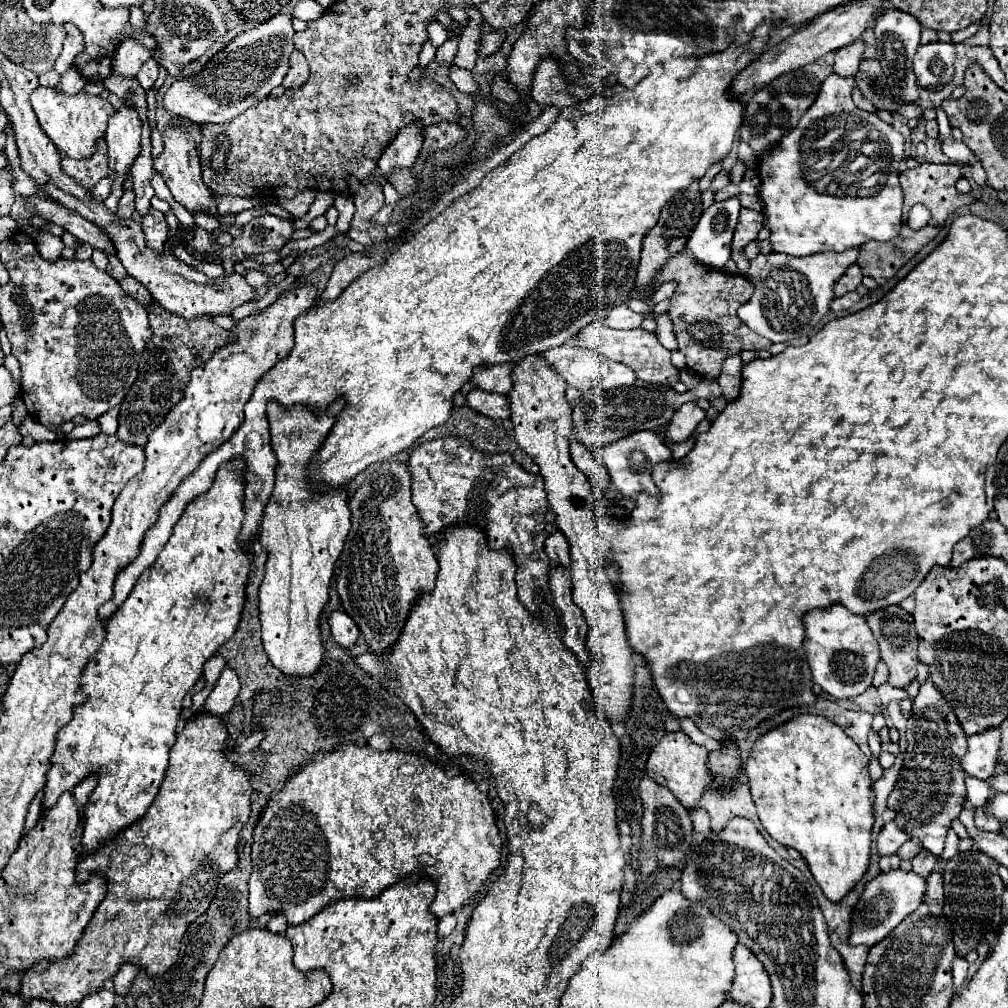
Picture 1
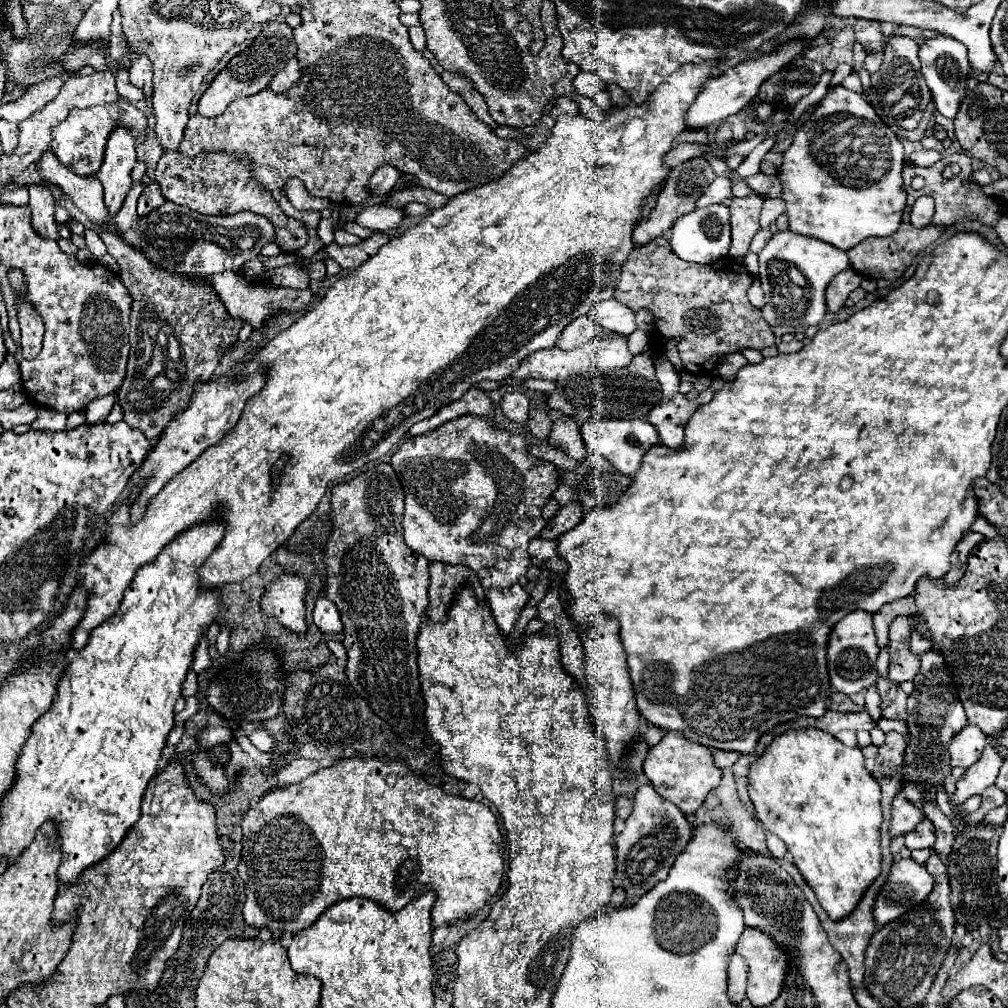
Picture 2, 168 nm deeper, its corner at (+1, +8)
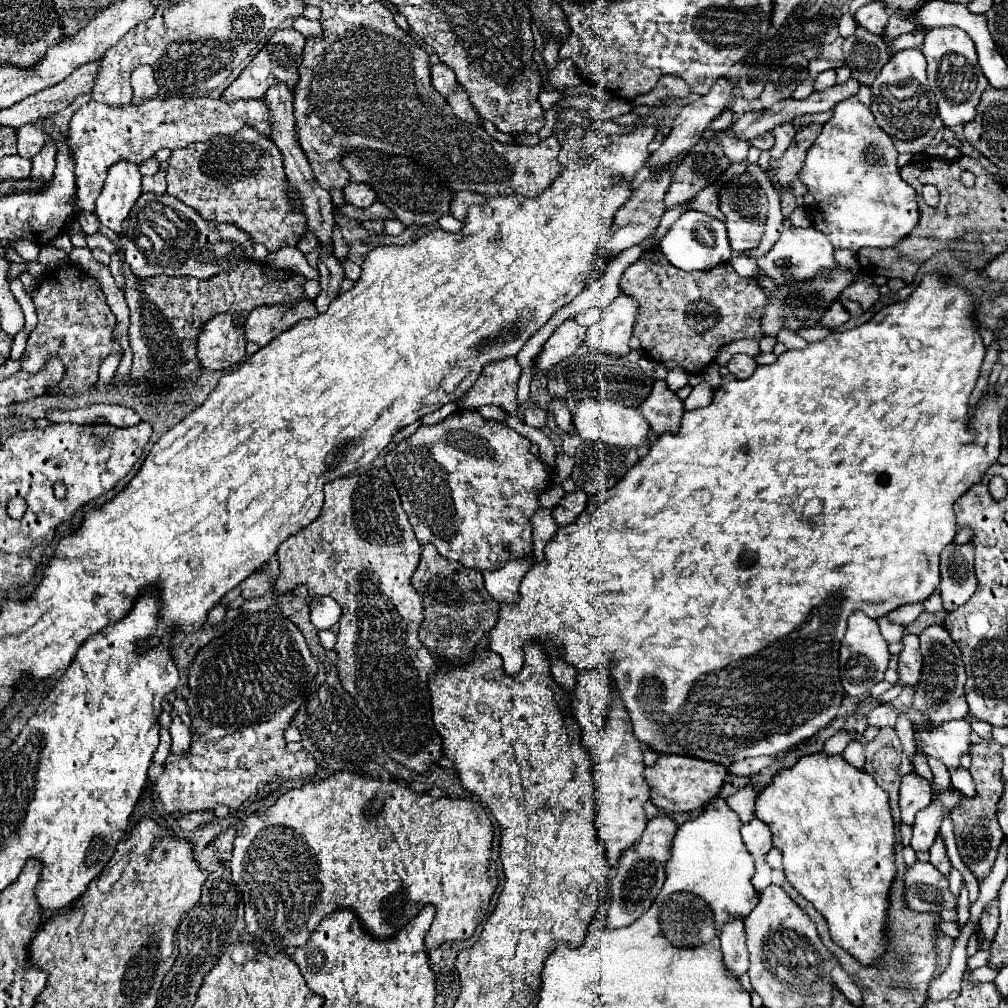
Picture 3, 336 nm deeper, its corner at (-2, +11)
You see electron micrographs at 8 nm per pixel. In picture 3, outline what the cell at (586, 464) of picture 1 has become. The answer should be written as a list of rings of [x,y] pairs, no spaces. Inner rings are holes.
[[[552,398],[548,402],[548,410],[552,412],[552,416],[554,416],[554,420],[562,432],[572,430],[572,412],[568,410],[568,404],[564,402],[564,398]]]

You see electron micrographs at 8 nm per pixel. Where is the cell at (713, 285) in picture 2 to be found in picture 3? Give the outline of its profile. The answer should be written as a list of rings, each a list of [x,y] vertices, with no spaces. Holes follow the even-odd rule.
[[[648,250],[625,270],[620,288],[640,302],[634,336],[640,340],[642,350],[664,364],[666,370],[684,366],[688,374],[702,374],[720,346],[738,338],[762,338],[760,312],[768,296],[756,286],[754,278],[738,276],[730,262],[708,272],[684,272],[672,266],[660,250]]]

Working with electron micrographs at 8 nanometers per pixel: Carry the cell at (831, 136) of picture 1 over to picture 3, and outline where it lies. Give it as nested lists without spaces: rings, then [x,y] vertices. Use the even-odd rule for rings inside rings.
[[[856,96],[840,102],[834,108],[834,116],[824,124],[814,146],[808,150],[804,168],[800,172],[800,180],[810,190],[810,216],[814,218],[814,226],[828,236],[834,248],[848,248],[854,252],[868,246],[892,248],[918,224],[920,212],[916,192],[900,178],[896,158],[898,152],[894,148],[894,140],[878,128],[870,108],[860,104]]]

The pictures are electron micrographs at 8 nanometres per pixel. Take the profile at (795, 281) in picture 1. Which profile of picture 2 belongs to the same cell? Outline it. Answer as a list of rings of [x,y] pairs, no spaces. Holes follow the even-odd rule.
[[[791,231],[775,233],[769,243],[759,253],[759,277],[765,291],[767,305],[761,307],[763,319],[771,325],[805,329],[809,325],[819,325],[825,317],[825,289],[831,279],[849,267],[847,253],[819,239],[795,235]],[[805,281],[805,285],[799,285]]]

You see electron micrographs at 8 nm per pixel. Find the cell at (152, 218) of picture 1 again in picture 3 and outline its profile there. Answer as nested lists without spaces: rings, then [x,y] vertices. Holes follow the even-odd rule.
[[[158,172],[154,176],[142,178],[142,190],[144,192],[154,192],[154,194],[164,194],[166,192],[166,174]]]

